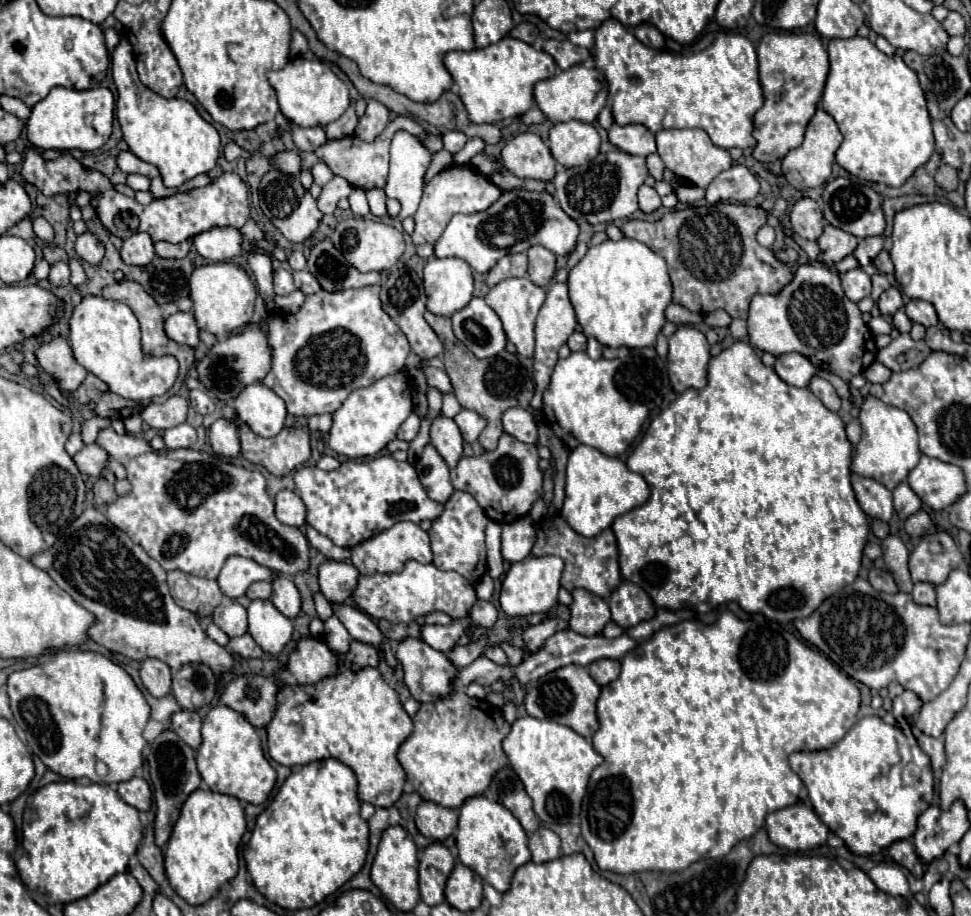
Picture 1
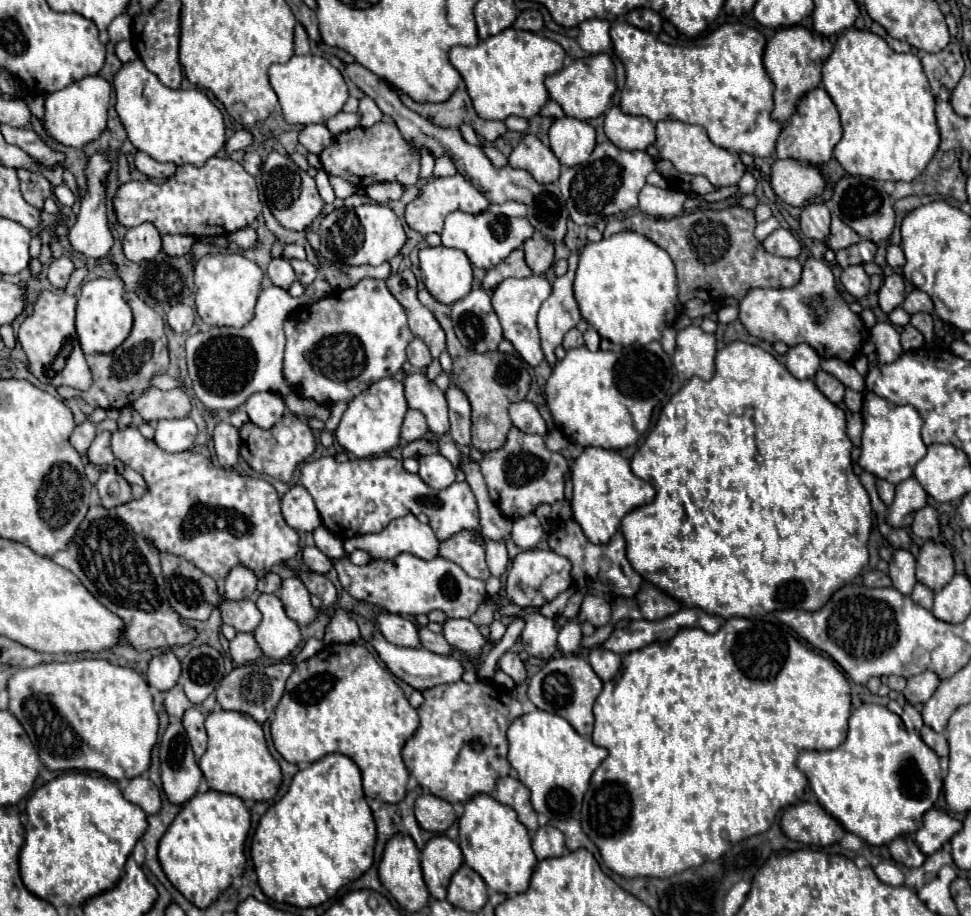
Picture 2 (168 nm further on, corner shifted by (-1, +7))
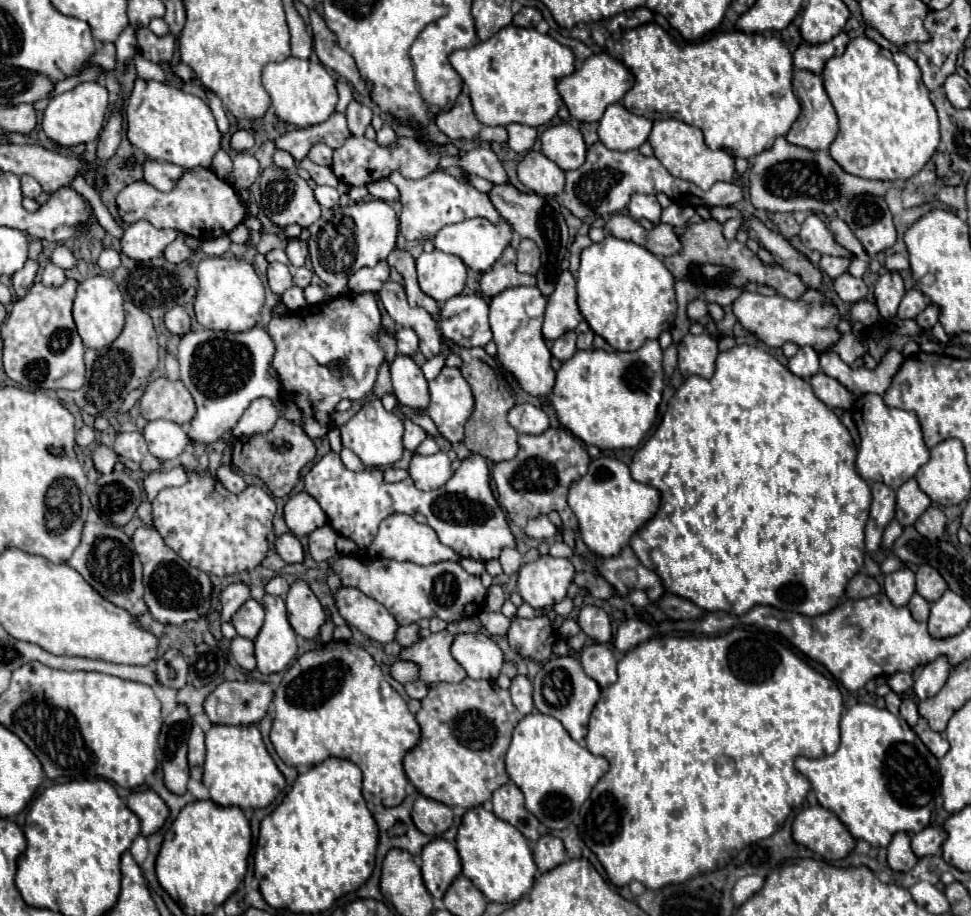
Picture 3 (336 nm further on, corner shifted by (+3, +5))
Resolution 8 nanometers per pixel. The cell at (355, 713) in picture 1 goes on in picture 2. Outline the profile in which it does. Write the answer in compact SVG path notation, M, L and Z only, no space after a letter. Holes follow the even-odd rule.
M362 642L354 644L328 644L316 656L300 662L286 682L286 692L274 710L270 724L272 742L276 750L292 764L316 762L326 754L340 752L352 758L362 770L364 794L378 802L396 804L406 794L408 770L402 762L402 746L420 726L416 710L410 706L402 688L394 682L394 676L382 666Z

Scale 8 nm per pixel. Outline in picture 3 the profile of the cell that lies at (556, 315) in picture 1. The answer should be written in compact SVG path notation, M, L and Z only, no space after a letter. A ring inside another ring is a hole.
M564 270L556 290L548 298L542 334L546 340L556 340L562 334L574 330L580 322L582 314L576 304L576 280L570 270Z

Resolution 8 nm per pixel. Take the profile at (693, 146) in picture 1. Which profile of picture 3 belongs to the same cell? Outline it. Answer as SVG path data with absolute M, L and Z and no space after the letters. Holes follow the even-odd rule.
M656 120L648 136L648 142L654 148L654 156L664 164L664 168L672 176L694 182L704 190L708 190L714 184L714 176L734 176L734 158L724 150L710 150L704 144L702 132L682 120Z

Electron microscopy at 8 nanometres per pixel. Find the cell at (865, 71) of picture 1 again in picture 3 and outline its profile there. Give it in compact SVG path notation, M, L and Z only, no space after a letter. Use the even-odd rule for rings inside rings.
M866 36L854 38L842 56L828 60L822 80L840 120L840 132L830 146L830 156L848 174L868 180L908 180L932 158L940 144L938 114L930 102L930 91L922 82L920 68L908 54L892 54Z

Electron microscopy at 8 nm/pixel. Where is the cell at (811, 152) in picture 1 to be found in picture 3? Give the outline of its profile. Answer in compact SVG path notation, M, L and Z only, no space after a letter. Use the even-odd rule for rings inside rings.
M794 70L794 94L802 106L802 114L786 134L786 140L810 150L828 150L828 146L834 142L838 134L838 116L822 86L822 78L808 70Z

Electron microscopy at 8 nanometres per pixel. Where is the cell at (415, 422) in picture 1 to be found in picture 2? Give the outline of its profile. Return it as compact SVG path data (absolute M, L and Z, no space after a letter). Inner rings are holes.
M408 410L404 424L402 424L402 440L406 440L406 442L418 440L424 432L428 432L428 424L426 424L424 414L420 410Z

